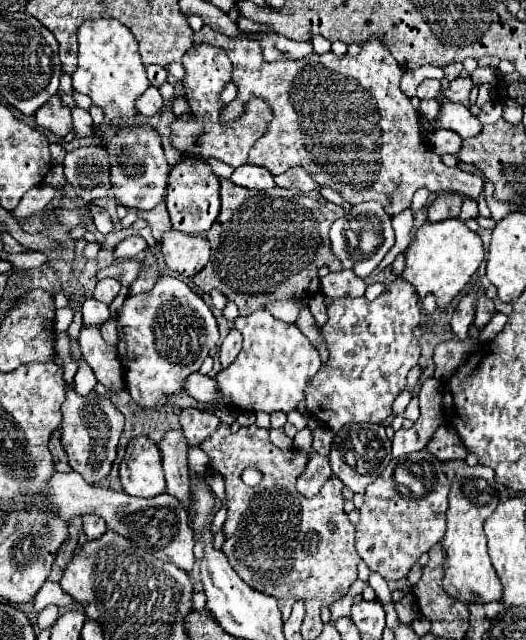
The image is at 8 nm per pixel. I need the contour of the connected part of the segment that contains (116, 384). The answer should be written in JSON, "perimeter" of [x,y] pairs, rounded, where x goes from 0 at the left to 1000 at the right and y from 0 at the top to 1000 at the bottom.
{"perimeter":[[[158,511],[150,539],[158,545],[162,564],[173,570],[188,598],[196,598],[215,614],[238,608],[234,577],[230,577],[222,548],[196,533],[188,511]]]}

